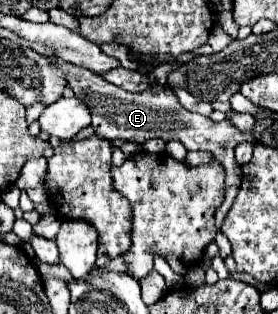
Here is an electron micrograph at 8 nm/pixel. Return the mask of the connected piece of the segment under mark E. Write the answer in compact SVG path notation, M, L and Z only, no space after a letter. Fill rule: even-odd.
M56 59L54 65L66 75L66 83L74 91L74 95L88 105L88 109L92 113L92 127L96 129L96 135L98 137L104 137L108 141L114 141L114 139L136 141L140 145L146 143L152 137L160 137L164 141L176 139L188 151L208 151L208 153L212 153L224 165L226 174L225 200L215 213L215 223L216 227L218 227L215 240L219 247L219 256L222 259L229 256L231 254L231 244L221 232L221 225L226 213L228 213L234 202L242 179L242 172L234 162L234 147L240 145L240 143L244 143L244 141L254 143L252 133L250 131L246 131L246 133L238 131L232 125L230 119L224 119L220 123L214 123L208 117L202 117L202 115L196 115L196 113L186 111L178 103L178 99L170 91L170 87L154 85L154 87L148 87L144 93L130 93L130 91L124 91L124 89L120 89L120 87L112 85L112 83L106 83L100 75L90 73L84 67L66 63L62 59Z

